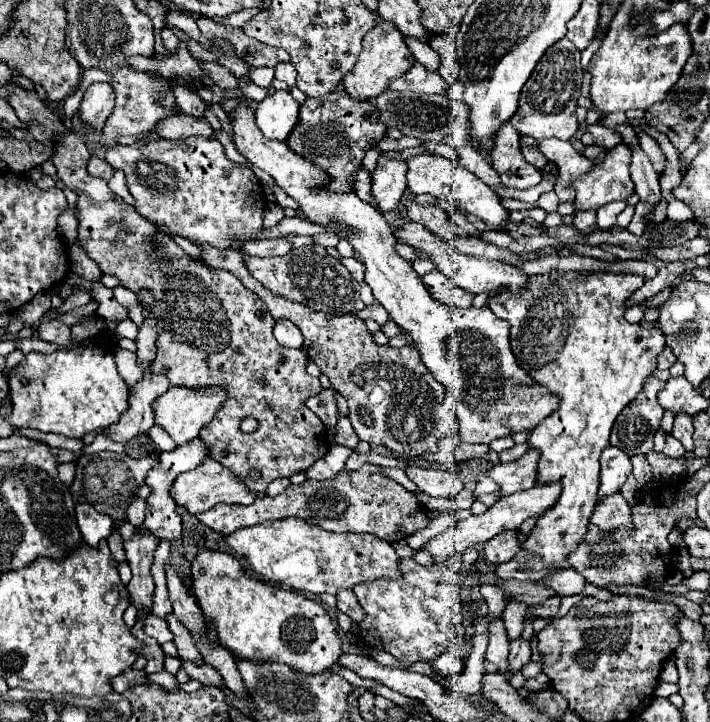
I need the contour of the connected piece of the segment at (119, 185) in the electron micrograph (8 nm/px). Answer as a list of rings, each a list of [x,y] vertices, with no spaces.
[[[116,170],[116,172],[114,172],[114,176],[108,180],[108,184],[110,184],[110,188],[112,188],[118,196],[126,198],[126,202],[128,202],[128,204],[134,204],[134,198],[130,196],[130,192],[128,192],[128,190],[124,190],[126,180],[124,180],[124,172],[122,172],[122,170]]]

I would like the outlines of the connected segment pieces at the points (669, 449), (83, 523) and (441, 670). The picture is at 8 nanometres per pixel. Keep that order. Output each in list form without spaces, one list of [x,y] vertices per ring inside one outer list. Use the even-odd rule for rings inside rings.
[[[668,434],[666,436],[666,446],[664,446],[664,450],[662,450],[666,456],[670,456],[670,458],[680,458],[680,456],[684,456],[686,454],[686,450],[684,450],[684,446],[680,444],[680,440],[676,440],[672,434]]]
[[[90,504],[76,506],[76,520],[82,532],[82,540],[92,548],[96,548],[100,540],[108,540],[112,536],[114,530],[112,520],[106,514],[96,512]]]
[[[440,654],[436,660],[432,660],[432,666],[442,676],[460,676],[464,670],[464,664],[454,654]]]

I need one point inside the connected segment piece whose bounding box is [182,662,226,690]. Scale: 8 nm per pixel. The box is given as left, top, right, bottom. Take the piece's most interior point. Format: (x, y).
(206, 674)

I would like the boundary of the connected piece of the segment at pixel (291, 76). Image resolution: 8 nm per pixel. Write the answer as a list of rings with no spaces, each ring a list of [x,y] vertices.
[[[292,62],[276,66],[276,78],[284,80],[288,86],[294,86],[296,84],[296,68],[292,66]]]

